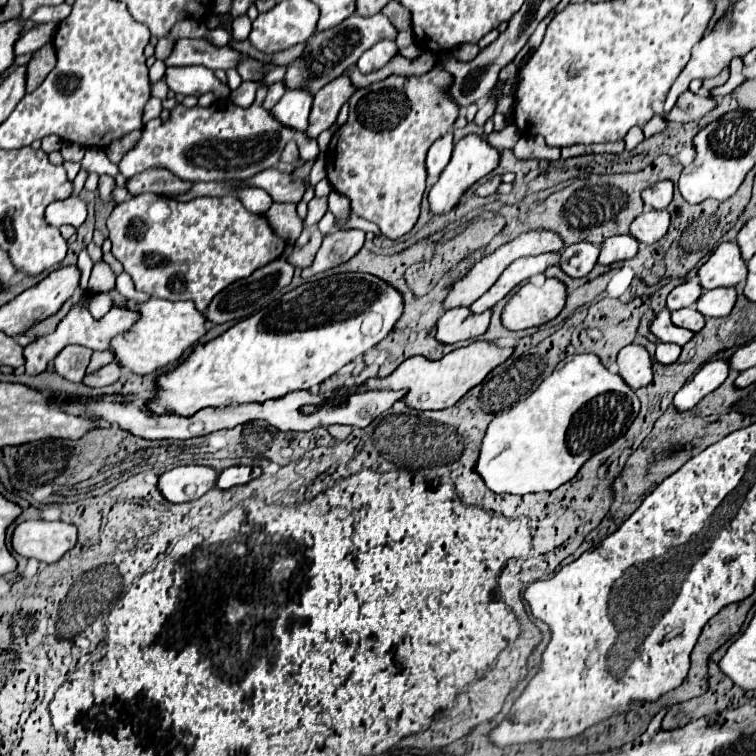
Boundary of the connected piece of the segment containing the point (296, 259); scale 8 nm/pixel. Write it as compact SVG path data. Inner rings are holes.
M316 230L316 232L310 236L308 244L302 246L302 248L300 248L300 246L294 246L294 252L290 252L286 260L288 260L294 268L304 270L304 268L308 268L308 266L312 264L314 256L316 256L316 252L318 252L318 248L320 248L320 244L322 244L322 236L320 236L320 232Z

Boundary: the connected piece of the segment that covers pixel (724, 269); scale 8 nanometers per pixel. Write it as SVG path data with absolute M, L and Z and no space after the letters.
M734 242L720 244L706 264L698 270L702 290L712 290L720 286L736 286L746 280L748 268L740 256L740 250Z

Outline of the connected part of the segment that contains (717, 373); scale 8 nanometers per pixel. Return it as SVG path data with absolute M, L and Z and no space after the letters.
M718 358L718 360L708 360L690 382L686 382L680 392L674 396L674 406L684 412L694 408L706 394L714 392L728 376L730 358Z

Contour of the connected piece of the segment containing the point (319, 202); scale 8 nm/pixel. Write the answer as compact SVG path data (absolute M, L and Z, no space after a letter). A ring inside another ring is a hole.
M324 196L324 198L312 198L312 200L308 202L308 214L306 214L306 218L302 220L304 226L314 226L314 224L318 224L318 222L322 220L322 216L326 214L326 210L328 210L328 198L326 198L326 196Z

